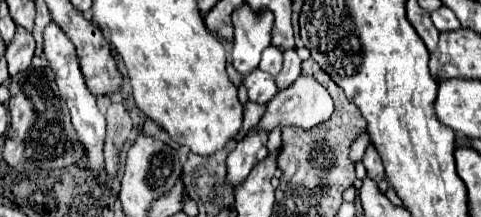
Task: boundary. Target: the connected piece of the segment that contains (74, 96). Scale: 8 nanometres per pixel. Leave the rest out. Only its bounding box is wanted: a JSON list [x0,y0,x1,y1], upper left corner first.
[43,22,105,172]

